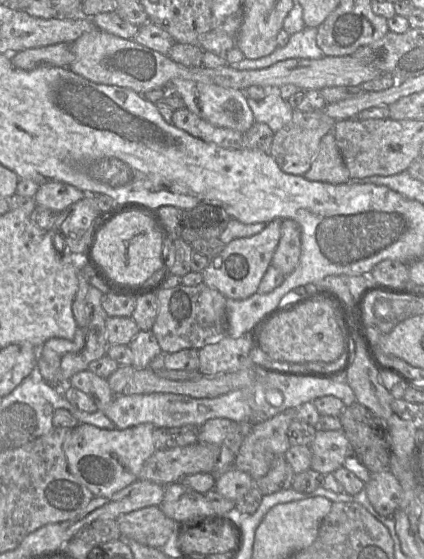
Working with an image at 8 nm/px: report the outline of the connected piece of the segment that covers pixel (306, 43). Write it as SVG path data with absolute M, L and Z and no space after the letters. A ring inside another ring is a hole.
M305 27L303 30L292 34L283 48L277 48L274 52L262 58L244 58L237 64L230 64L230 66L237 70L252 70L267 68L277 62L292 58L323 58L325 55L316 42L317 33L318 28Z

